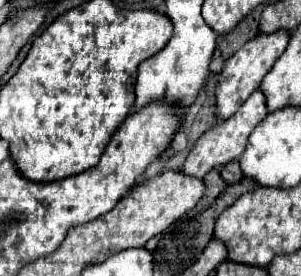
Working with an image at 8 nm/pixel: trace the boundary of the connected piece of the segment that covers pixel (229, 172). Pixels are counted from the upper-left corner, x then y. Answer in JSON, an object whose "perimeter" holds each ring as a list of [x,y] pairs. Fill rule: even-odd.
{"perimeter":[[[232,161],[232,163],[224,165],[224,167],[222,167],[218,173],[220,173],[220,177],[222,177],[222,179],[224,179],[228,185],[242,181],[242,171],[240,171],[238,161]]]}

